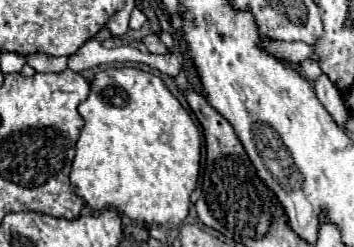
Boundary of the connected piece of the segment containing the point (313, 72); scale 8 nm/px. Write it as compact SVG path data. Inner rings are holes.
M312 58L304 60L300 66L302 66L302 70L304 70L304 74L306 74L306 78L308 78L308 80L316 80L316 78L322 74L322 70L318 68L318 62L316 62L316 60L312 60Z

